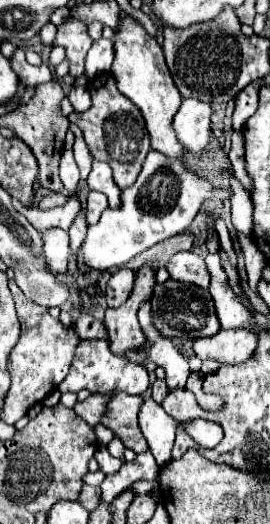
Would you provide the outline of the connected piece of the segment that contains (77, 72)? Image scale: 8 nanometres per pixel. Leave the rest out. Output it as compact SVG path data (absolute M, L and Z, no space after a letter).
M69 17L65 23L57 27L55 43L57 47L65 49L67 61L69 61L69 75L81 77L83 75L83 63L89 47L93 45L93 39L87 33L87 25L83 25L79 19Z

